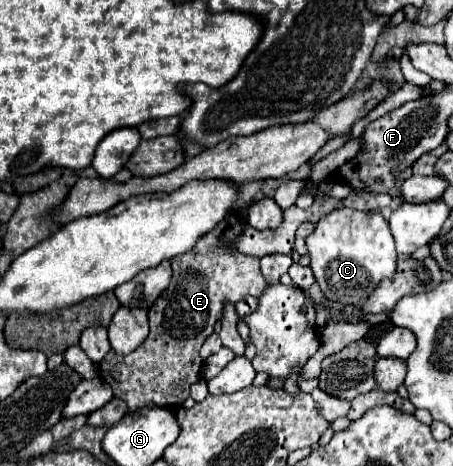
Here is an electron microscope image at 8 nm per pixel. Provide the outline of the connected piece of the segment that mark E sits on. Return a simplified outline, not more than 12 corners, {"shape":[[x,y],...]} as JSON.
{"shape":[[229,212],[149,308],[149,336],[99,378],[129,412],[179,408],[223,300],[259,296],[259,258]]}

